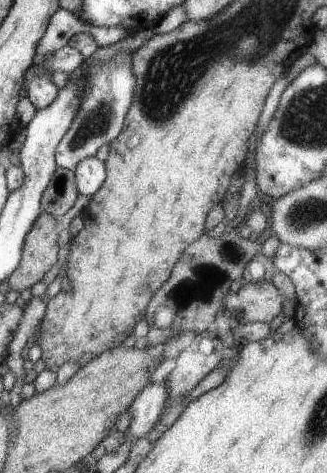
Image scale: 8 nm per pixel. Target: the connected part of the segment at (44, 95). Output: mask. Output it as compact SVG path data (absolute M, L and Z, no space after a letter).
M32 65L25 71L24 85L28 92L27 98L38 110L50 105L59 90L50 70L37 70Z

